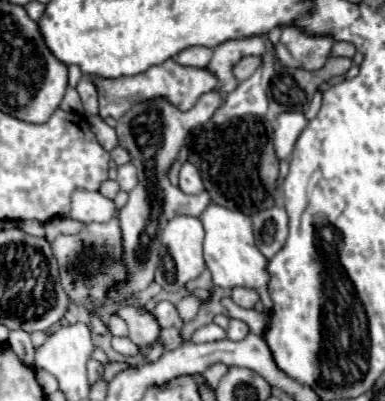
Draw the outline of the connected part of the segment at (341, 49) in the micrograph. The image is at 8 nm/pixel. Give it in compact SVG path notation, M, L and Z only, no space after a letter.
M335 42L333 50L331 50L333 56L347 56L347 58L353 58L355 52L357 50L355 50L355 46L351 42Z

